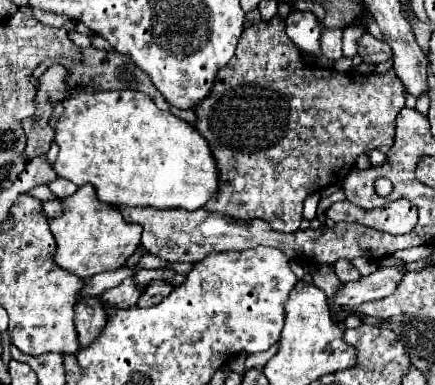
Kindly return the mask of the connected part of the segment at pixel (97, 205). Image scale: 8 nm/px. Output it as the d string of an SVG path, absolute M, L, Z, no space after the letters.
M83 184L75 194L61 198L61 204L65 204L65 212L51 220L51 232L57 242L55 262L67 272L91 278L105 270L117 270L139 246L141 226L125 222L117 206L101 204L91 184Z

